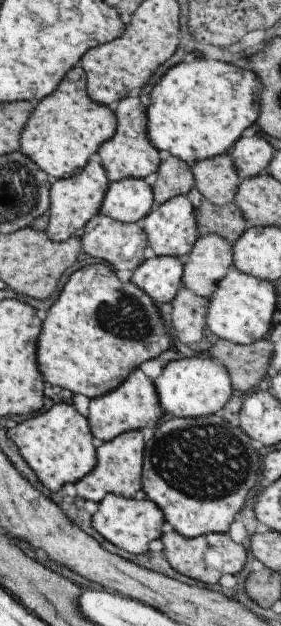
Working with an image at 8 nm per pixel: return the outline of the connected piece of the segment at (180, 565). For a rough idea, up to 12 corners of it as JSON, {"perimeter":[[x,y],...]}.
{"perimeter":[[227,533],[162,535],[178,573],[215,585],[246,567],[247,551]]}

